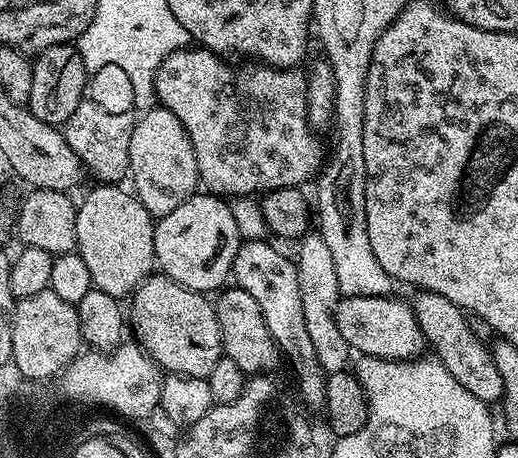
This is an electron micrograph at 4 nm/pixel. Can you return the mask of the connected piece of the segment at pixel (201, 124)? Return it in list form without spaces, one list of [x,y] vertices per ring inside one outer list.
[[[188,48],[170,54],[155,73],[155,97],[158,105],[162,109],[173,112],[173,116],[181,120],[185,132],[189,132],[189,140],[193,144],[193,156],[197,156],[200,183],[210,193],[220,196],[262,196],[268,190],[280,190],[290,186],[302,187],[303,182],[309,181],[318,170],[320,173],[325,166],[325,150],[323,154],[323,146],[315,139],[316,131],[310,119],[307,118],[307,74],[299,68],[276,68],[266,64],[247,64],[251,66],[243,66],[238,70],[237,67],[230,66],[227,62],[230,61],[224,60],[212,50]]]

